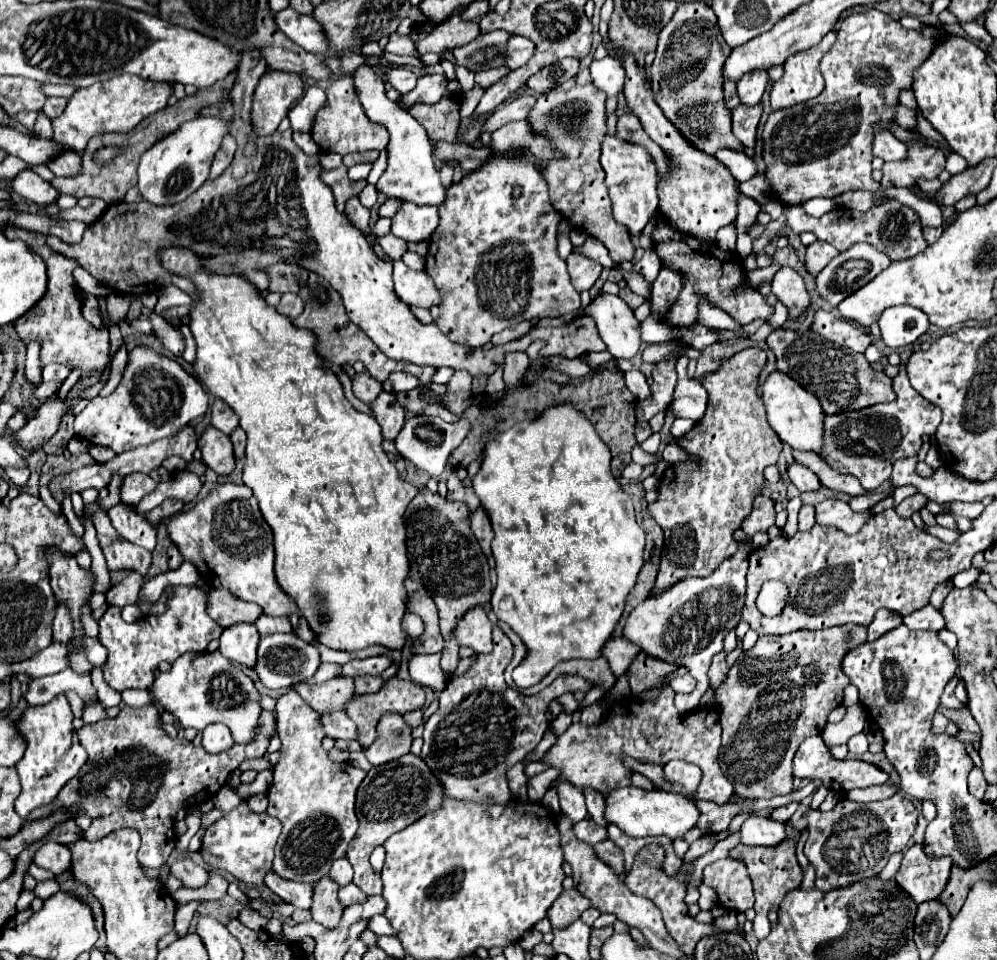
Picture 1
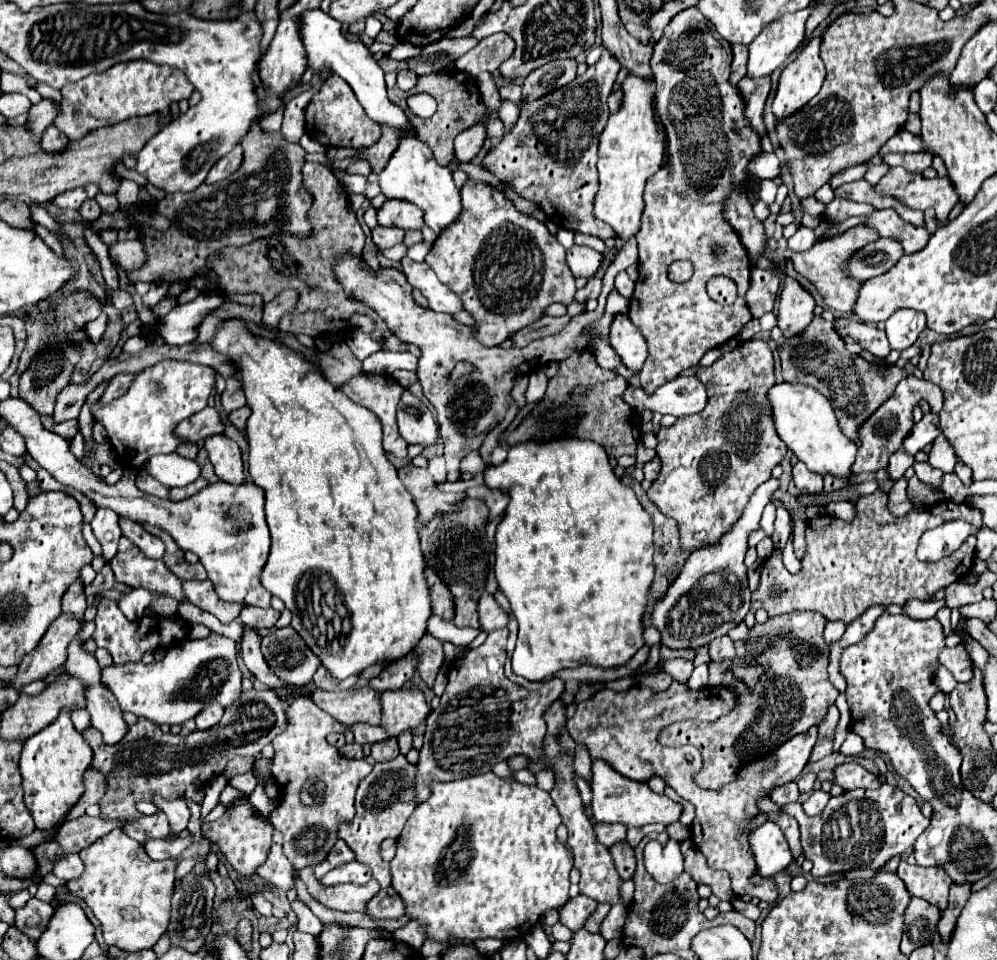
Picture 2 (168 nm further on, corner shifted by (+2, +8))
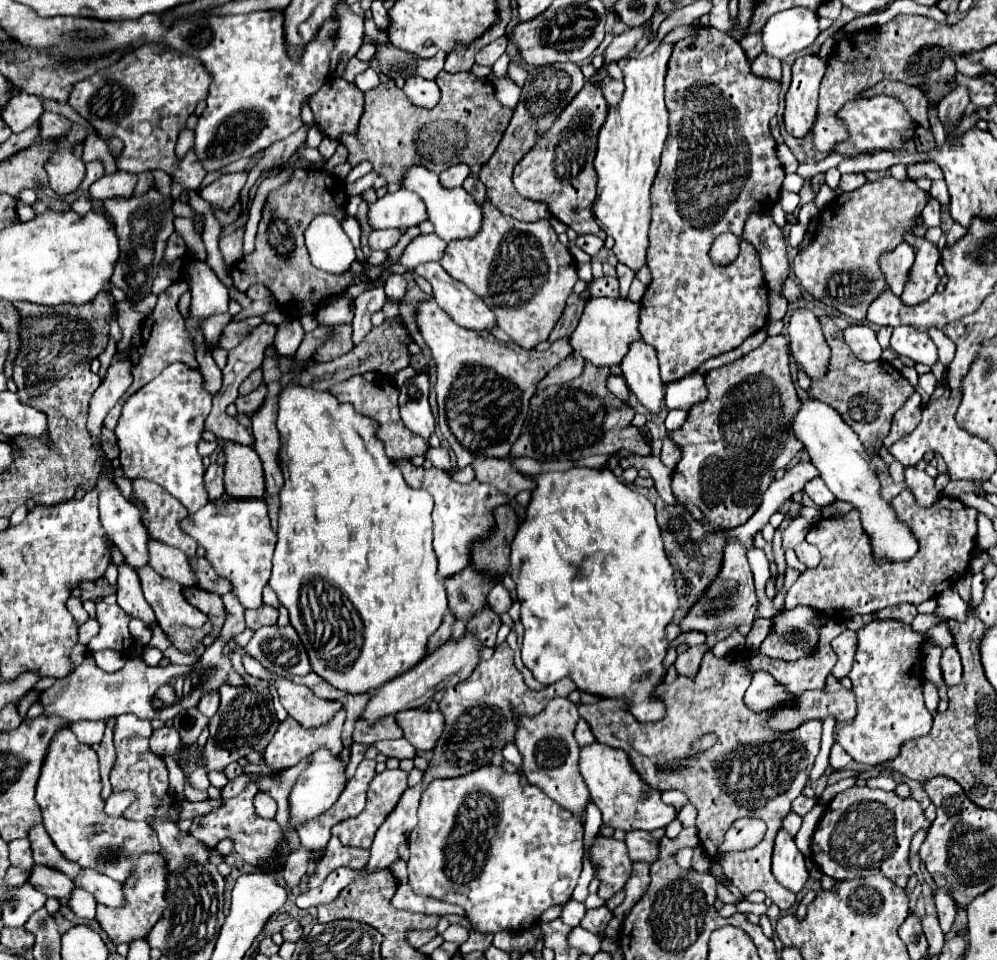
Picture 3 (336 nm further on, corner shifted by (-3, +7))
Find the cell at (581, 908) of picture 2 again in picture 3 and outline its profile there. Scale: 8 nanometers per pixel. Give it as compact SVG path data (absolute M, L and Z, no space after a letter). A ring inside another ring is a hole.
M597 907L597 909L587 909L585 917L581 919L581 927L601 935L609 923L609 919L613 917L613 913L607 907Z

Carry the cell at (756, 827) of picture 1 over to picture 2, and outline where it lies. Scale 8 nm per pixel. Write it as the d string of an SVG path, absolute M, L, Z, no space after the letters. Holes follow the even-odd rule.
M770 820L750 834L750 846L762 876L774 876L782 870L788 870L790 862L794 860L782 830Z

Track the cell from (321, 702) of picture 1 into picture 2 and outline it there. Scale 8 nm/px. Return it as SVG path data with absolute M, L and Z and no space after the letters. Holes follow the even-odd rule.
M316 688L310 698L316 706L332 714L340 724L354 726L358 722L380 726L382 706L380 706L380 692L372 688L362 688L358 692L346 690L346 692L326 692Z

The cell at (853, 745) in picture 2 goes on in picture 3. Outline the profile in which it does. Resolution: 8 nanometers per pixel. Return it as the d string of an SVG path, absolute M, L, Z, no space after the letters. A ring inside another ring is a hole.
M837 743L831 747L831 755L829 755L829 765L837 771L837 769L843 769L847 763L851 761L851 755L845 751L845 749L841 749Z

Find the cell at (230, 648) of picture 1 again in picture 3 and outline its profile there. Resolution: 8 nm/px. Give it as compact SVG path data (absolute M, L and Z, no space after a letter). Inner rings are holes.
M279 677L279 679L273 679L271 683L275 685L279 693L279 701L285 707L285 711L303 727L323 725L333 717L333 713L337 713L343 707L341 701L315 697L311 689L307 689L305 685L297 685L289 679Z

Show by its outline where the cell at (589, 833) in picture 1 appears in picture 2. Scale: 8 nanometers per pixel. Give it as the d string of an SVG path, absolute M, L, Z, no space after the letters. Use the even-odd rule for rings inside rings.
M594 824L594 830L596 830L598 840L606 848L626 840L626 826L624 824Z

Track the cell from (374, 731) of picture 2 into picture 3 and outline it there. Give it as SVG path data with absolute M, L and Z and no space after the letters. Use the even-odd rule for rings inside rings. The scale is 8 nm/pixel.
M385 739L385 741L373 743L373 747L375 747L379 753L383 753L385 757L405 759L405 757L415 757L415 755L417 755L415 747L413 747L407 739Z

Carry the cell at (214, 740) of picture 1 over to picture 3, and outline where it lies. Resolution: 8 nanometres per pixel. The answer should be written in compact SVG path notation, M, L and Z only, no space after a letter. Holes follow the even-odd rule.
M207 693L207 697L203 697L197 705L197 709L201 711L201 715L205 715L207 719L211 719L217 709L219 709L219 693Z

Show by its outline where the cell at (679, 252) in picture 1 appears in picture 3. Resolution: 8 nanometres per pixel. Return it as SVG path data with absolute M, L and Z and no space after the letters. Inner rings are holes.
M701 25L695 31L695 35L685 37L685 39L675 43L671 59L669 59L667 77L665 77L665 103L667 103L667 109L669 109L669 137L665 141L661 165L659 165L655 183L651 187L651 227L649 227L649 249L647 249L647 261L659 261L659 283L653 283L653 279L651 279L647 291L645 291L643 299L641 299L639 331L641 331L643 341L649 343L651 347L655 347L655 351L657 351L663 383L671 383L671 381L677 381L677 379L697 371L697 367L703 365L707 359L717 357L721 353L727 353L727 351L739 347L749 335L757 333L765 325L765 321L767 321L767 285L763 281L761 265L759 265L759 259L757 259L757 253L755 253L753 245L747 243L747 241L741 241L739 257L731 265L725 265L725 267L713 265L707 253L709 253L709 247L711 247L711 243L713 243L713 239L717 235L721 235L725 231L731 231L737 237L741 237L743 223L751 215L751 211L753 213L755 211L767 213L777 203L785 171L783 171L781 161L775 155L775 139L771 137L771 131L769 131L769 121L775 117L777 107L779 107L779 83L755 77L751 73L751 67L747 63L747 57L743 53L741 45L737 41L731 41L731 37L723 37L723 33L719 33L715 27ZM671 261L687 261L687 267L683 263L681 263L681 267L671 267Z

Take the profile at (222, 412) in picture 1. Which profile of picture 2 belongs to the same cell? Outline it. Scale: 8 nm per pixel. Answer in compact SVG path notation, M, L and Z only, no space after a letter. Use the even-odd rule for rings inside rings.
M228 378L226 390L222 394L222 408L224 412L232 412L236 408L242 408L246 404L246 396L242 392L242 382L236 378Z

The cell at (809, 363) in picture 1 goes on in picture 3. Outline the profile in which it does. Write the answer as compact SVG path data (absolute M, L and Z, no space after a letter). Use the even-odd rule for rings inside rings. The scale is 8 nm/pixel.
M821 317L823 323L823 335L827 339L827 345L831 347L831 361L821 379L813 379L811 387L805 391L807 397L815 397L819 401L829 403L843 421L859 435L863 447L873 457L883 445L883 439L889 433L891 419L895 411L907 401L907 397L913 393L913 385L899 375L899 371L887 363L863 363L859 361L851 349L845 345L841 337L841 329L833 325L831 317Z

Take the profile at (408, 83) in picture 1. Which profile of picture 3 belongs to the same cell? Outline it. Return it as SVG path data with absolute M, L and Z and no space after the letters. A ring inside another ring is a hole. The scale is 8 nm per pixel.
M409 77L403 85L403 93L409 97L413 105L419 107L435 107L439 101L439 87L435 81L427 81L423 77Z

